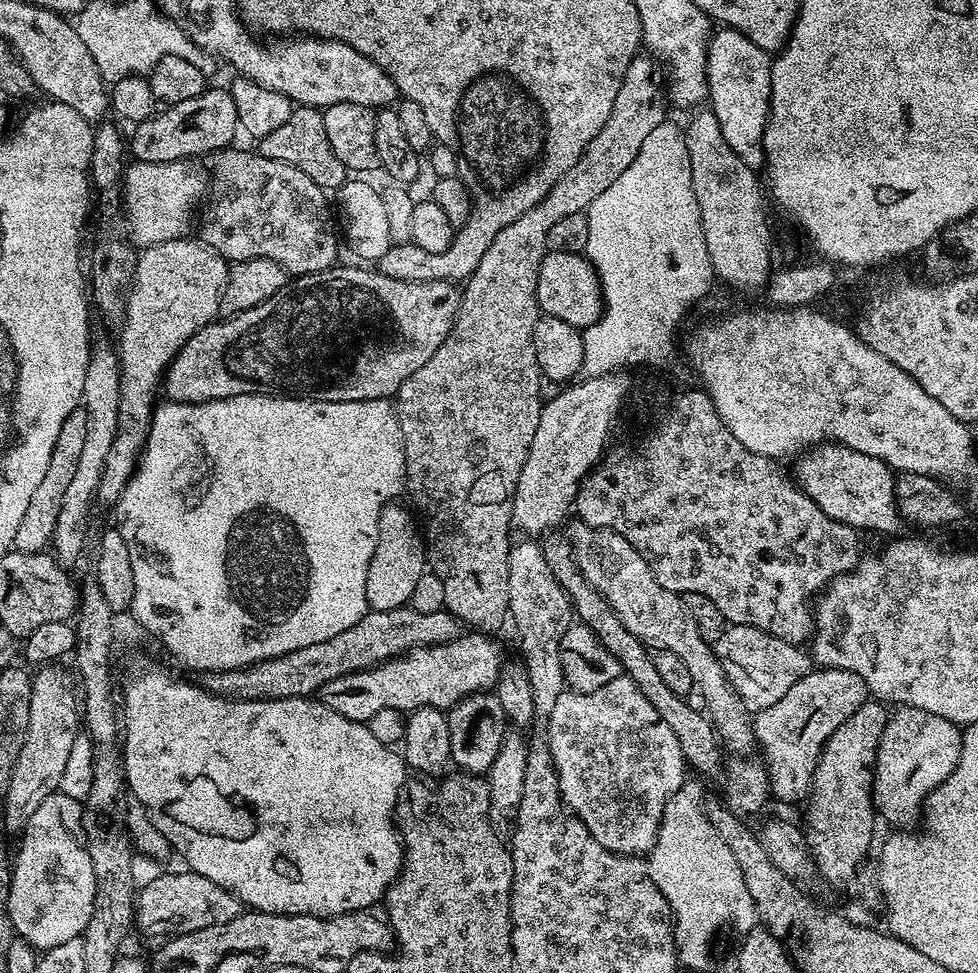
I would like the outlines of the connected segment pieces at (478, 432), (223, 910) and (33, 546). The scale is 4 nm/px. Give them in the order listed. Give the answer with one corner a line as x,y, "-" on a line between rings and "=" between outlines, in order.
637,54
632,59
626,74
622,78
622,86
618,86
618,98
614,98
614,110
610,114
610,118
606,118
606,126
602,126
602,130
586,146
582,158
578,158
578,162
574,166
570,166
570,170
566,170
566,174
562,174
562,178
558,178
558,182
554,182
550,194
546,198
542,198
542,202
538,202
538,206
534,206
526,214
522,214
522,218
518,218
510,226
506,226
506,230
502,230
498,234
498,238
494,238
494,242
490,242
490,250
486,250
486,254
482,254
482,262
478,262
474,274
469,276
463,285
460,294
460,309
456,311
456,321
446,338
446,342
442,346
438,346
438,350
434,350
434,358
430,358
430,362
426,362
426,366
422,366
419,370
414,370
414,374
410,374
410,378
406,378
406,382
394,397
394,412
396,419
400,423
400,438
404,443
406,492
407,495
412,495
412,500
416,503
417,509
415,508
415,511
418,516
418,511
420,511
421,517
419,516
419,519
422,521
422,536
426,541
427,567
442,582
442,591
446,594
444,607
447,612
451,616
455,616
461,625
481,634
495,633
495,628
502,627
509,619
510,566
508,565
508,552
513,545
513,541
508,540
508,532
510,533
513,529
511,506
514,502
515,487
518,486
518,478
522,472
523,463
526,462
527,452
530,450
534,432
538,427
542,407
542,397
540,398
542,373
534,350
534,326
540,321
542,315
539,302
536,301
536,287
538,286
539,268
542,266
545,253
548,252
548,235
557,222
562,222
562,218
566,218
566,214
584,212
592,205
594,198
598,198
598,194
606,191
630,167
630,162
634,162
634,158
638,158
638,150
642,150
642,142
646,142
646,138
654,130
654,126
665,123
664,100
666,104
666,88
662,80
660,84
660,72
656,69
655,63
657,64
657,61
648,54
=
164,870
154,882
139,889
134,921
137,929
141,928
148,936
171,938
182,932
222,926
222,922
234,922
234,918
240,916
240,899
230,894
230,890
218,886
218,882
210,882
210,878
202,874
191,870
183,871
=
83,406
72,411
70,418
62,422
62,430
58,430
58,439
54,441
54,454
50,454
50,466
46,466
46,474
42,482
30,494
30,502
26,506
26,515
18,525
18,534
14,534
12,548
18,552
42,552
52,543
54,522
58,522
58,509
62,507
62,497
70,487
74,478
74,469
78,466
78,457
82,455
86,438
86,410

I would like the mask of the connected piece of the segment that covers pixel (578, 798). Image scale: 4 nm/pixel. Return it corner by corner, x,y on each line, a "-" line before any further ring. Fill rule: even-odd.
622,674
618,678
614,678
614,682
606,682
606,686
598,686
598,690
593,692
565,690
558,698
558,702
554,702
554,710
550,710
546,724
548,724
546,743
558,774
558,786
560,787
560,797
564,800
564,807
583,822
586,830
590,830
590,834
594,834
594,838
598,838
598,842
602,842
602,846
606,846
606,850
617,852
619,856
643,857
645,854
651,853
654,842
658,838
662,810
666,810
666,802
684,785
686,779
686,773
684,773
686,763
682,748
679,746
678,738
674,736
674,732
670,730
669,723
658,714
649,699
642,694
631,678

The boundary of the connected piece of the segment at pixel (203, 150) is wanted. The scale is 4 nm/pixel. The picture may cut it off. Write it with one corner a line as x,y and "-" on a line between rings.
209,87
198,98
186,98
186,102
167,105
157,111
148,120
131,129
130,152
142,162
174,162
207,157
221,152
233,143
238,133
238,121
234,110
234,98
231,91
223,87

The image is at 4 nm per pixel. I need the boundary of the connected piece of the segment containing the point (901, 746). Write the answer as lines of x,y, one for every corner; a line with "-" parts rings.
897,707
882,730
872,778
872,804
879,819
892,824
917,823
928,795
958,766
961,754
962,732
957,725
926,710

